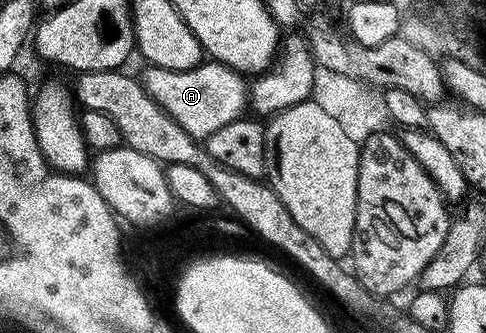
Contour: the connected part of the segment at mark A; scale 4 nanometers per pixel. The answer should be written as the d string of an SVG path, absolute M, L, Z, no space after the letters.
M204 60L189 70L167 70L154 65L149 65L147 69L142 75L144 90L165 113L197 140L206 140L218 132L218 128L241 117L249 105L250 86L245 75L223 66L221 62Z

